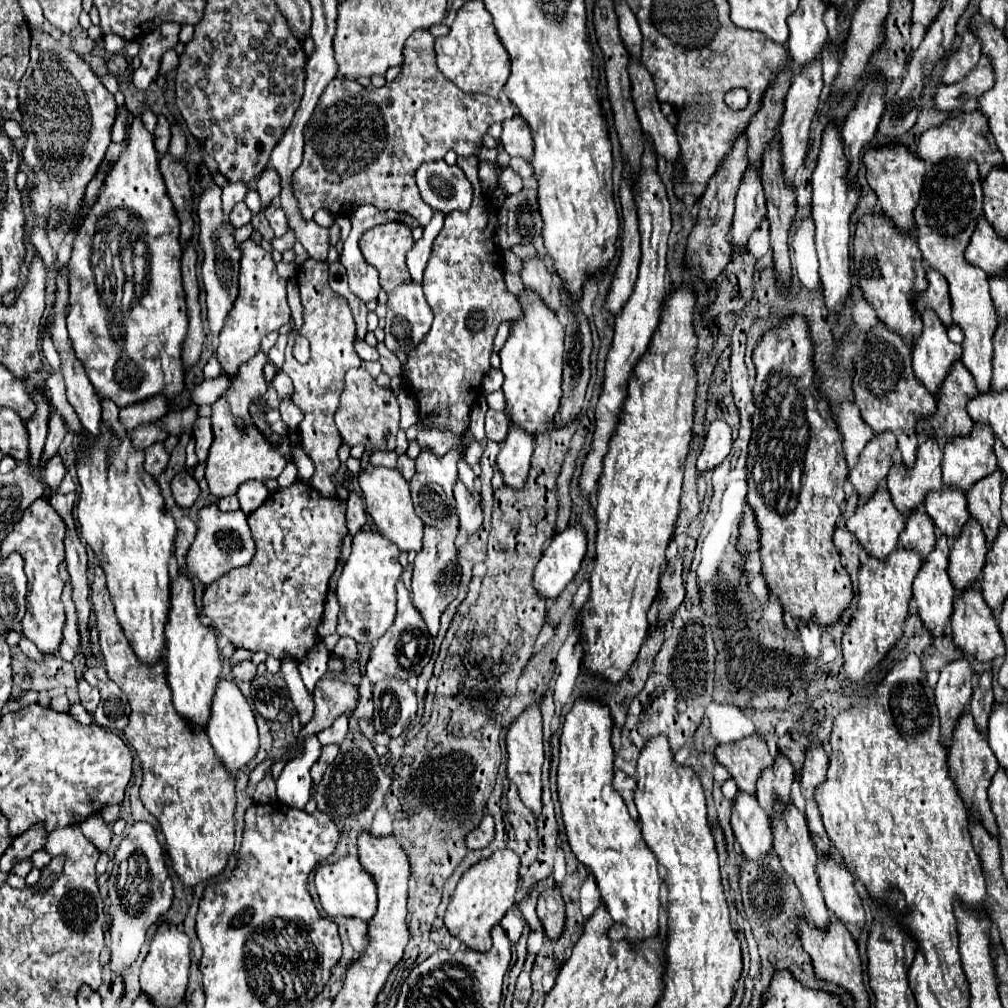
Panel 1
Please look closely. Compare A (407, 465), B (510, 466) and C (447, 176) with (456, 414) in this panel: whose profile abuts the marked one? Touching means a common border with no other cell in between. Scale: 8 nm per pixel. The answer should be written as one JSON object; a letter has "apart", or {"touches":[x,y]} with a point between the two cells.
{"A":"apart","B":"apart","C":{"touches":[472,190]}}

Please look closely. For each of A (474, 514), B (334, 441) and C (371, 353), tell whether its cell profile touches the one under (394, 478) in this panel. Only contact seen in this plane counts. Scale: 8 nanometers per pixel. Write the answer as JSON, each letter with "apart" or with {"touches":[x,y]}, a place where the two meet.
{"A":"apart","B":"apart","C":"apart"}

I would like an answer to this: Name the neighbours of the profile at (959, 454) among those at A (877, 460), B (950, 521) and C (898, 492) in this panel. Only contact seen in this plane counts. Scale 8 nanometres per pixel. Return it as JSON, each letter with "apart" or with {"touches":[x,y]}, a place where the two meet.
{"A":"apart","B":{"touches":[954,489]},"C":{"touches":[941,467]}}

